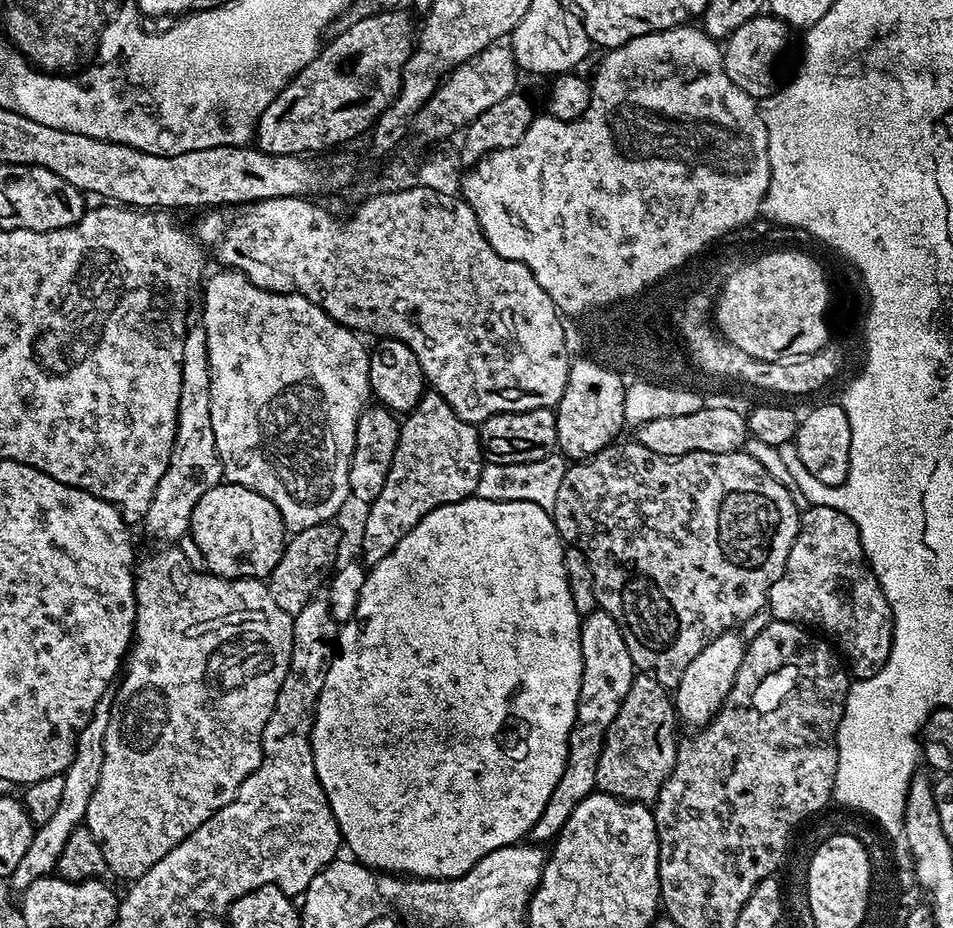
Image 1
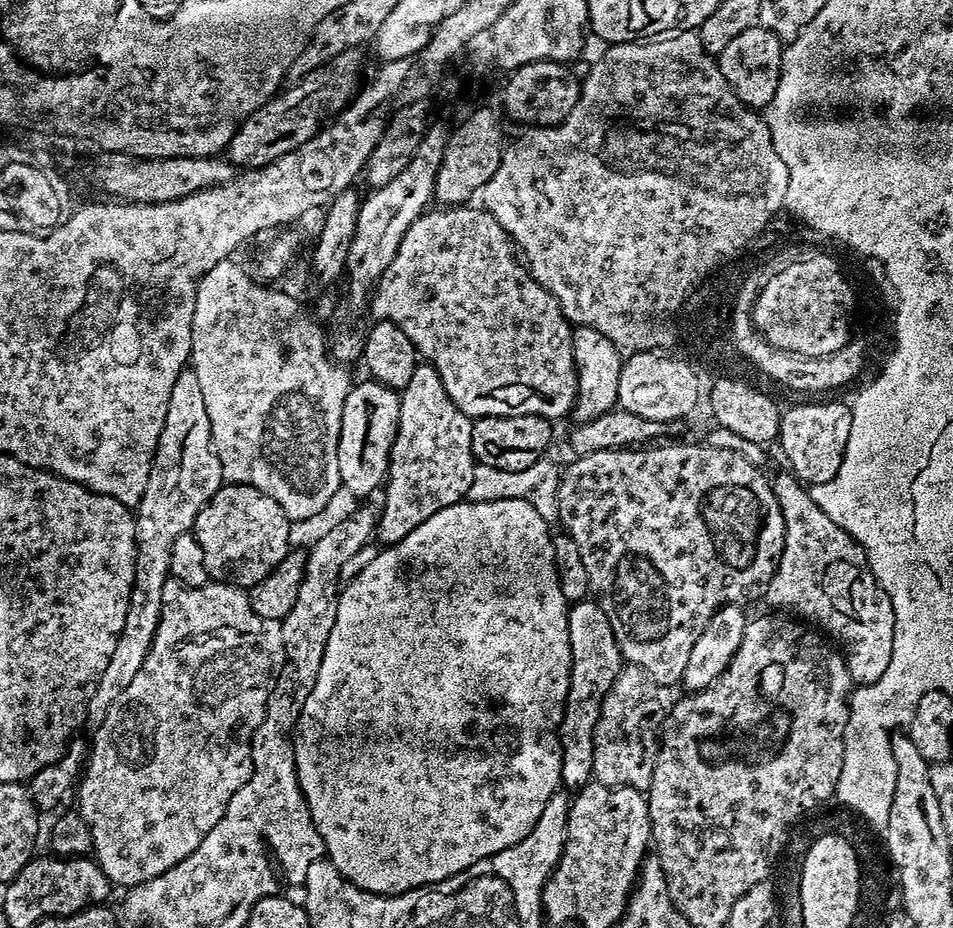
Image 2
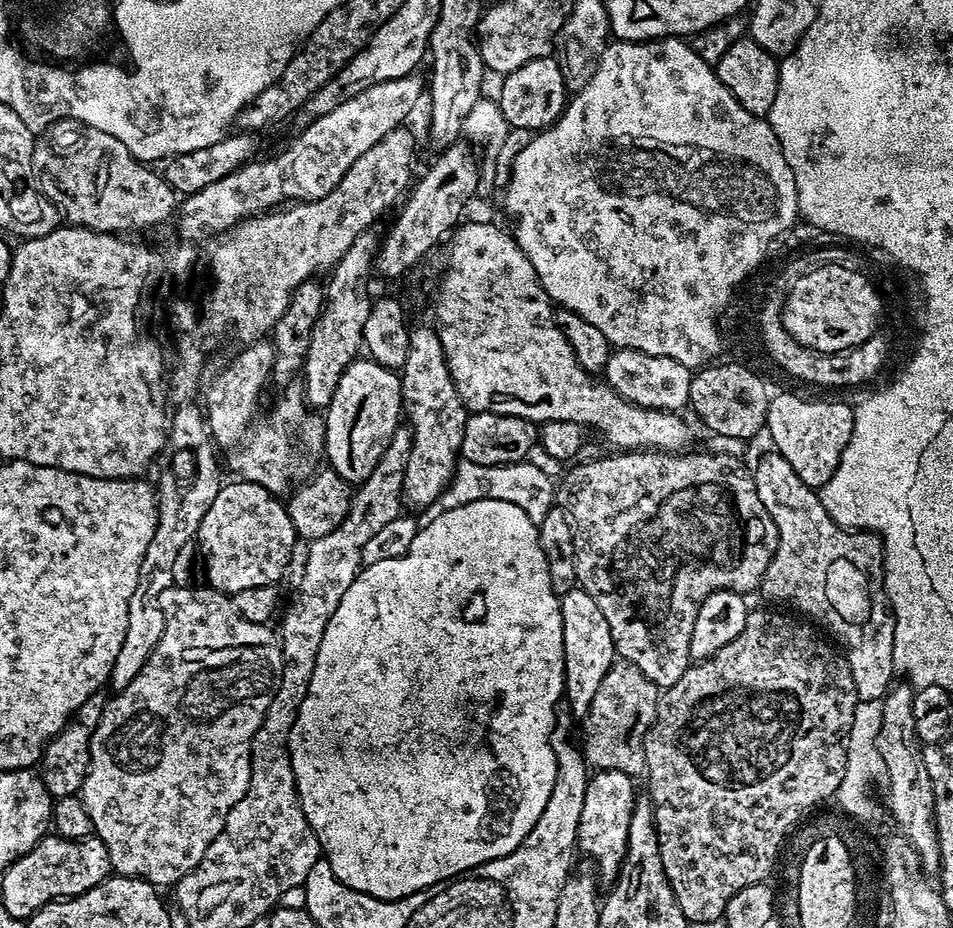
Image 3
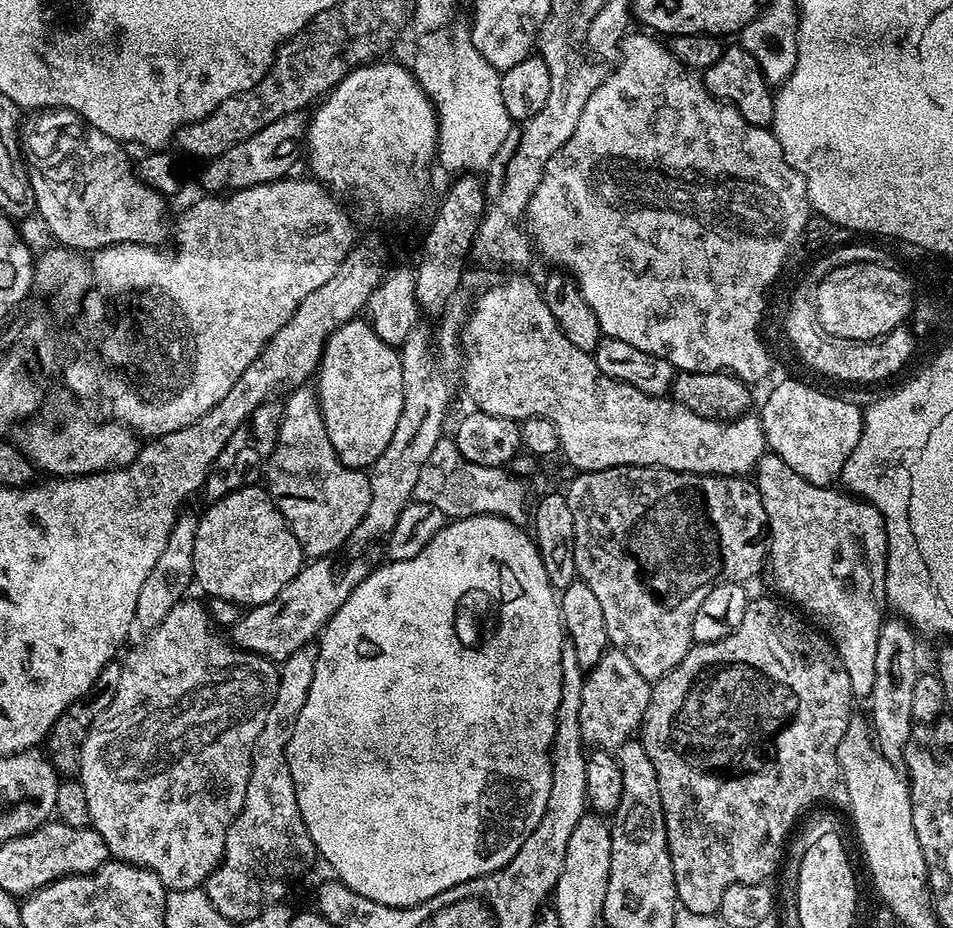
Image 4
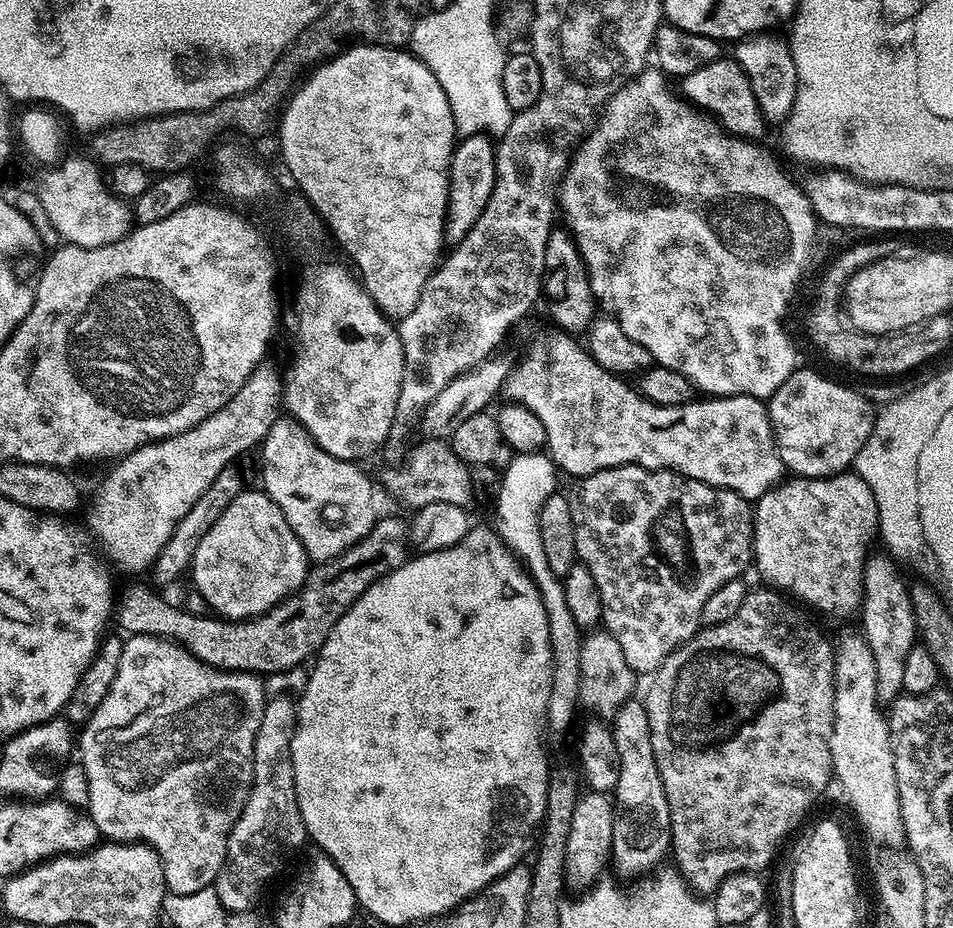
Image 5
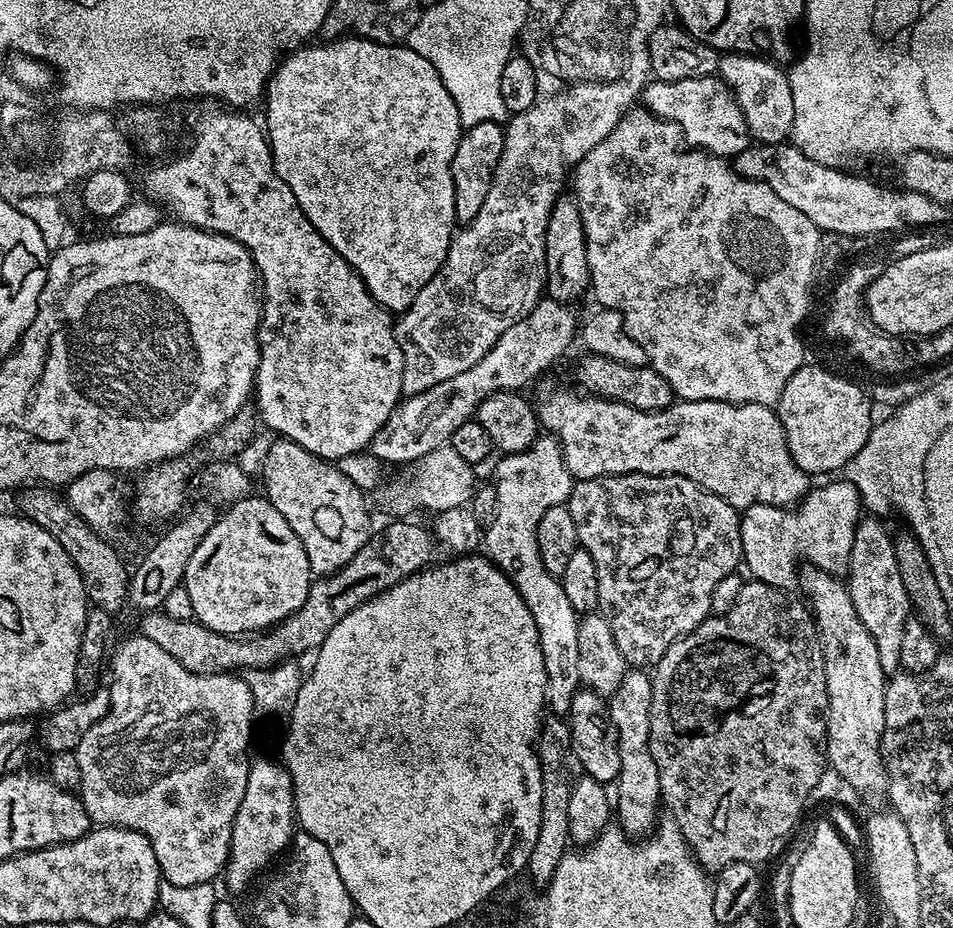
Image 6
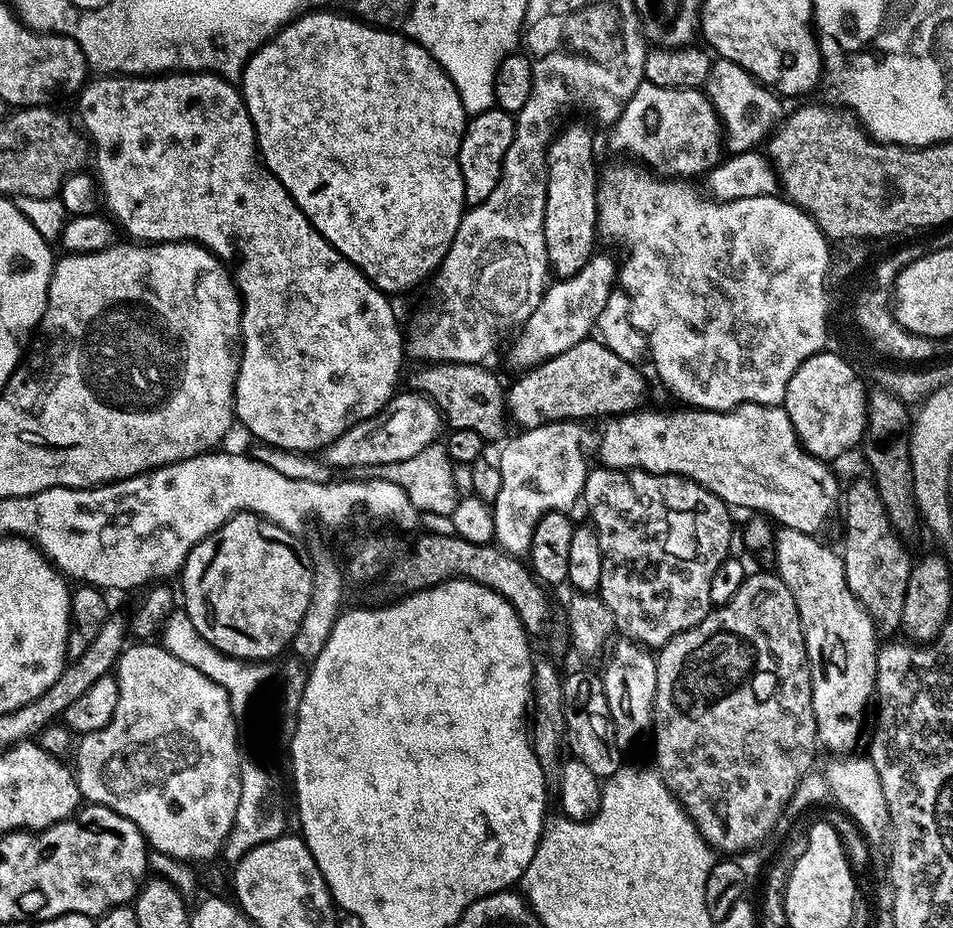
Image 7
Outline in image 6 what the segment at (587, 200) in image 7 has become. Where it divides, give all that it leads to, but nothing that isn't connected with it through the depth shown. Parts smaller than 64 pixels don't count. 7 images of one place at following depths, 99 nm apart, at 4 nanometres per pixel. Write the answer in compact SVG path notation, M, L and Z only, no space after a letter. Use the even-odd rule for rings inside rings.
M562 194L550 210L548 225L544 231L544 275L546 277L546 296L560 304L575 305L575 300L590 288L592 275L588 265L586 250L586 230L582 226L582 214L578 210L575 195Z

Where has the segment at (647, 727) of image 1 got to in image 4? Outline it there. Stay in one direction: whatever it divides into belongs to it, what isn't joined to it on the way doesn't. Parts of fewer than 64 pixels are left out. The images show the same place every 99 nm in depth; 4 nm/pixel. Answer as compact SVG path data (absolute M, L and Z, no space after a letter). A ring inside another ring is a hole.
M609 647L593 668L587 669L582 686L582 706L578 709L581 741L592 750L618 750L626 741L633 739L641 731L644 722L644 712L652 700L652 684L634 670L634 665L626 654L617 648Z

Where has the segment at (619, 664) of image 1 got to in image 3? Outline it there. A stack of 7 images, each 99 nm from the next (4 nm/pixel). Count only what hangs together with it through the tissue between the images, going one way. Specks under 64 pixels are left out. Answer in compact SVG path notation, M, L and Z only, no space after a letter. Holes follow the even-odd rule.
M571 588L566 595L561 596L560 609L566 707L573 717L582 718L588 713L590 702L594 702L598 682L602 682L602 678L606 678L613 664L617 663L616 647L610 634L610 622L606 622L606 614L602 614L598 602L594 602L594 598L590 598L584 588Z

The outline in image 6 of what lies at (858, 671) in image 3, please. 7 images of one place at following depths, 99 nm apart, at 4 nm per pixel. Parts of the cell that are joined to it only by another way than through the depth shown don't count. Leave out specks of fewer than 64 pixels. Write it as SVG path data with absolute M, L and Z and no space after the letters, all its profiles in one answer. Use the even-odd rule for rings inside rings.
M836 478L833 484L824 484L821 488L813 487L808 495L795 505L791 510L787 507L779 508L774 504L751 504L743 509L740 517L740 533L742 534L742 560L748 564L747 575L754 580L760 580L775 588L785 590L791 589L792 583L797 583L798 568L796 563L799 560L808 560L811 567L833 574L847 573L852 551L854 550L854 536L856 527L862 519L862 501L860 494L847 478Z

